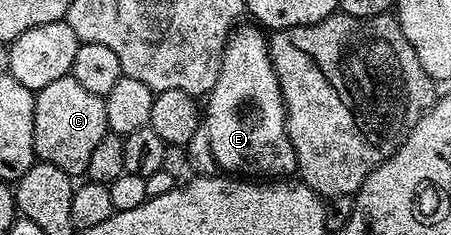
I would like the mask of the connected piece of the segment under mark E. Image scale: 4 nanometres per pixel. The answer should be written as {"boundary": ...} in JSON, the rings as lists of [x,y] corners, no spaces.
{"boundary":[[[240,25],[228,36],[218,77],[206,96],[202,130],[208,135],[217,168],[232,177],[276,181],[296,171],[294,149],[284,124],[284,102],[268,56],[268,40],[259,26]]]}

